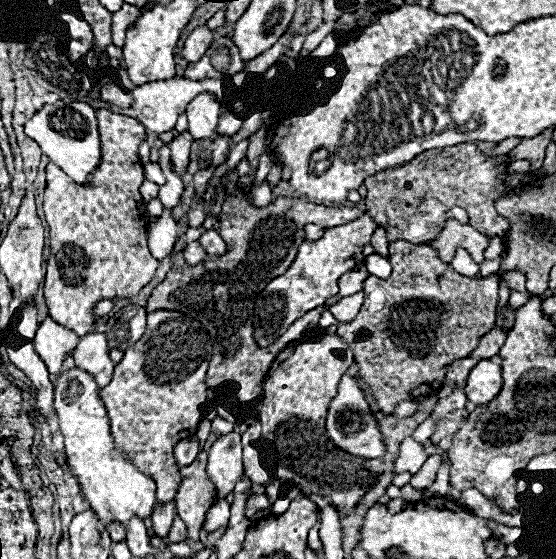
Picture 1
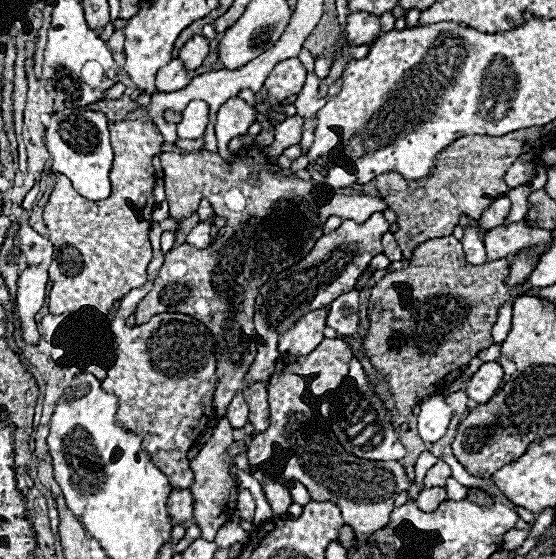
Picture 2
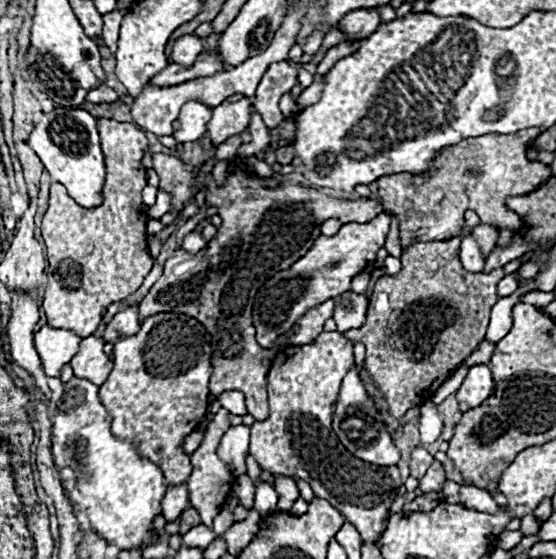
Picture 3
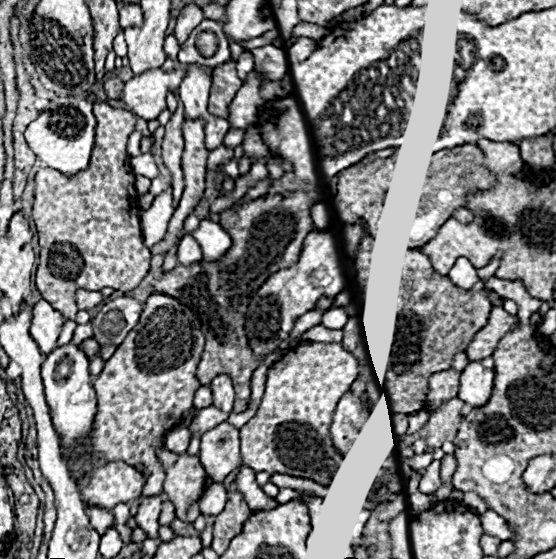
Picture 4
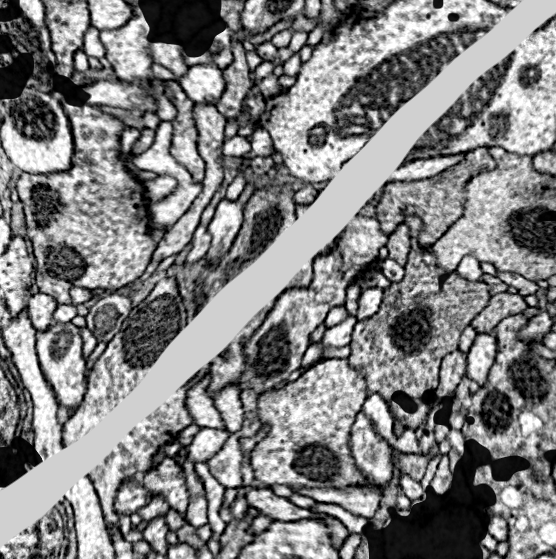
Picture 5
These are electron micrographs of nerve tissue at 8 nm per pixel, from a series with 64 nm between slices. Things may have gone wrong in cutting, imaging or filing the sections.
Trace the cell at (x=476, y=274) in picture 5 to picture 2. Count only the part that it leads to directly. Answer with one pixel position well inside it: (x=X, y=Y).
(x=473, y=246)

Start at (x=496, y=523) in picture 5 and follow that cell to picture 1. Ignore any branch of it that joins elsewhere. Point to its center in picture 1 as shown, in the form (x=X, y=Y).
(x=508, y=534)

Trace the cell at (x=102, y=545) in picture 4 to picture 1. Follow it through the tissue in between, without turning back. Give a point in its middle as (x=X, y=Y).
(x=122, y=555)

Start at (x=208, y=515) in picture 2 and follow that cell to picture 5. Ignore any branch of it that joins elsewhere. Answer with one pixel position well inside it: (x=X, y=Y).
(x=168, y=479)

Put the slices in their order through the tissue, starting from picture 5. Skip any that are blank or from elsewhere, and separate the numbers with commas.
5, 4, 1, 3, 2

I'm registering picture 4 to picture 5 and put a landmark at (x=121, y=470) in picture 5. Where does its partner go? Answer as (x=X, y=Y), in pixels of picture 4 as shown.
(x=107, y=456)

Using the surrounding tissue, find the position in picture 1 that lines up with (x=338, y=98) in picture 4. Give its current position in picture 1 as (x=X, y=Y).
(x=365, y=90)

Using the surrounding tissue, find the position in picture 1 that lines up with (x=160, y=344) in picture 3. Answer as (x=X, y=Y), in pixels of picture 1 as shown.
(x=167, y=348)

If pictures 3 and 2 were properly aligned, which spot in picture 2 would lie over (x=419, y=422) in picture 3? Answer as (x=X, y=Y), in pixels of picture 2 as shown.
(x=420, y=421)

